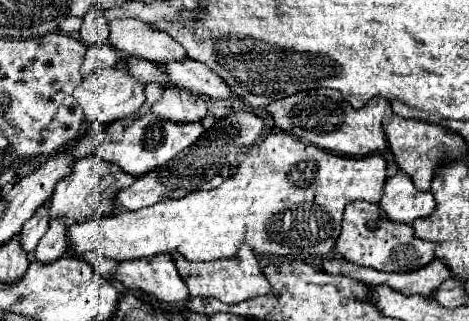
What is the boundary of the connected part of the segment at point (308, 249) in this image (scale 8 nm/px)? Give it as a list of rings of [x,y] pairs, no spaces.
[[[277,133],[269,135],[249,157],[245,157],[237,165],[237,173],[233,173],[219,187],[209,191],[191,191],[181,199],[165,199],[137,211],[123,211],[103,219],[69,225],[67,241],[73,255],[99,251],[117,263],[151,255],[155,257],[161,253],[179,253],[187,261],[233,259],[241,245],[249,245],[255,253],[261,255],[289,255],[293,259],[301,259],[307,255],[325,255],[331,251],[339,237],[345,205],[351,201],[377,203],[383,193],[383,183],[385,159],[379,153],[367,157],[343,157],[331,151],[323,151],[313,143],[291,139],[287,133]]]

